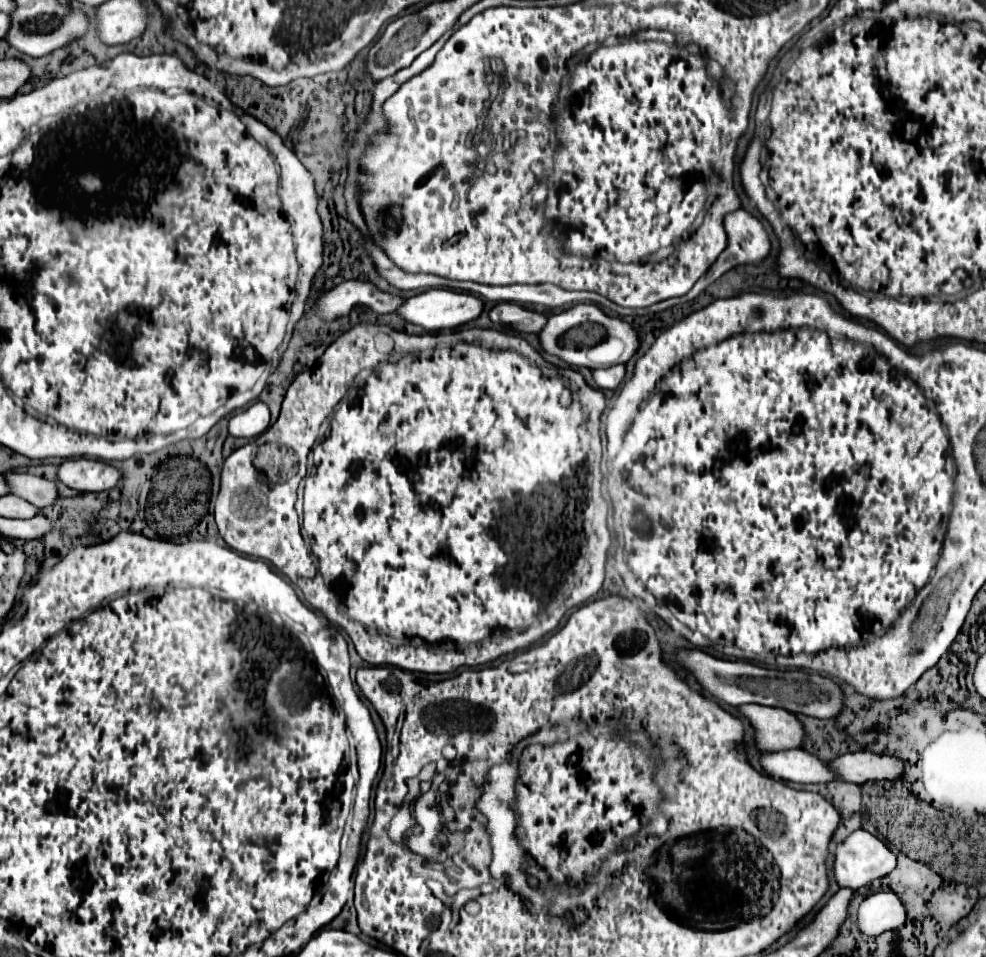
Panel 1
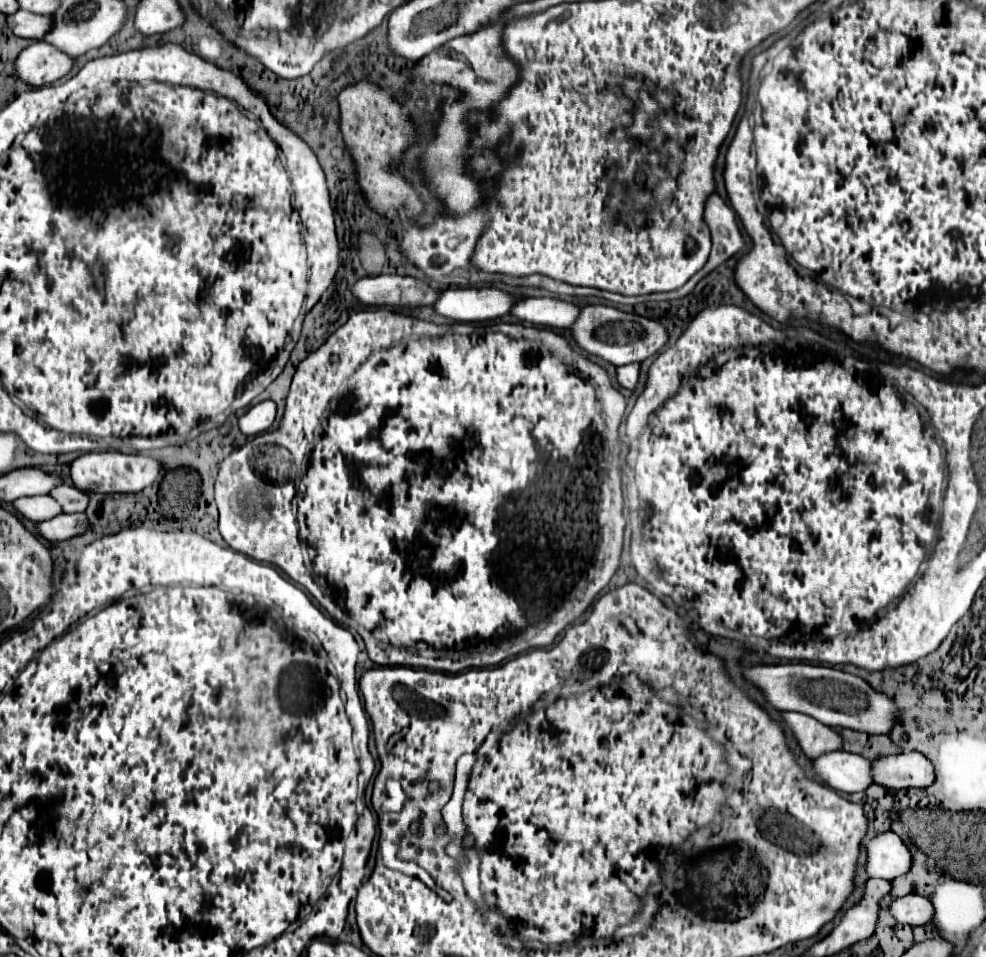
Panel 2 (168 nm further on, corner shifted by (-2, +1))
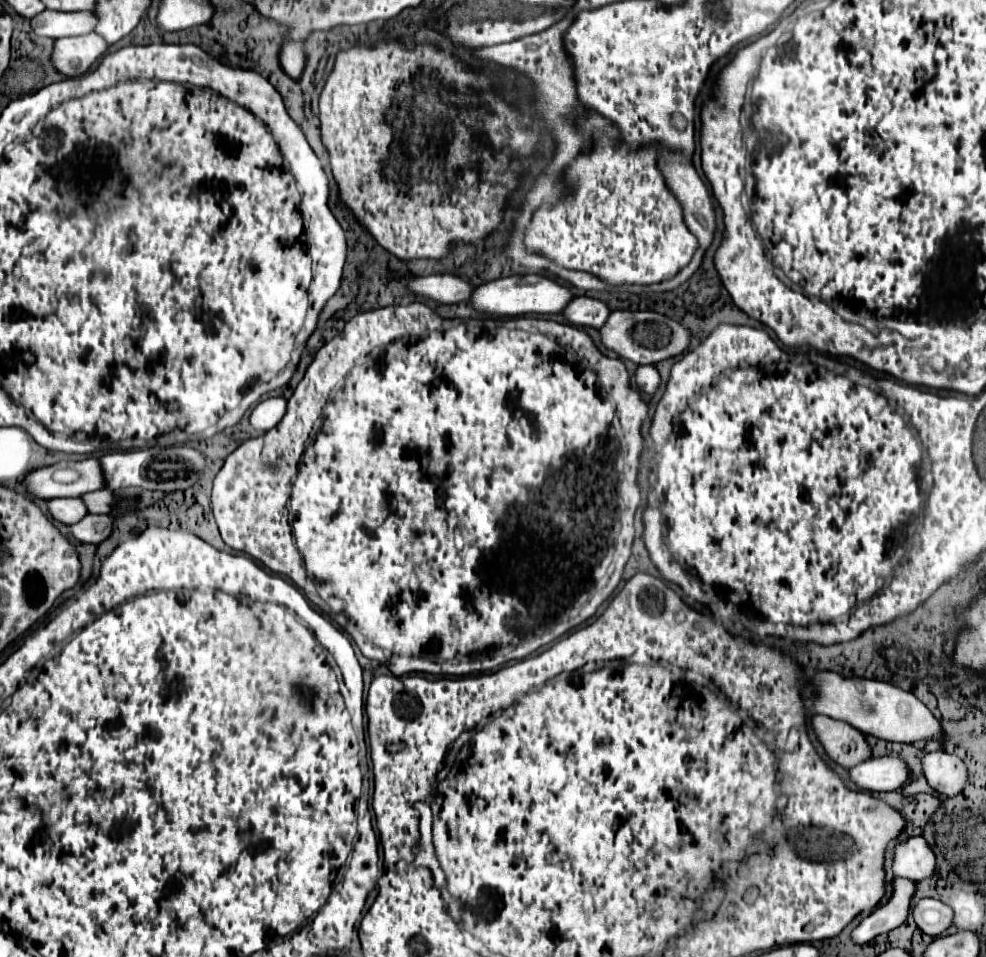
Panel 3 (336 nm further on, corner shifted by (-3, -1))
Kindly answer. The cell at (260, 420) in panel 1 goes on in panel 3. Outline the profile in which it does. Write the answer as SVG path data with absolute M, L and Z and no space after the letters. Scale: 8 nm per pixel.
M267 398L263 400L251 414L251 424L253 428L267 432L271 430L287 412L287 400L285 398Z

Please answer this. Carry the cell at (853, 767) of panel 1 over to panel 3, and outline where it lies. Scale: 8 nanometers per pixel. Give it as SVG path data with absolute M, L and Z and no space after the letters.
M937 750L933 754L925 754L923 758L925 776L931 788L935 788L941 796L957 796L963 792L969 774L963 760L955 754Z

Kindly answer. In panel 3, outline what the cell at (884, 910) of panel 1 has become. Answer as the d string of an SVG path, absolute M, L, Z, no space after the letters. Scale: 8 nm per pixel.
M935 898L919 900L919 904L913 910L913 916L917 926L933 938L941 936L953 924L953 910Z

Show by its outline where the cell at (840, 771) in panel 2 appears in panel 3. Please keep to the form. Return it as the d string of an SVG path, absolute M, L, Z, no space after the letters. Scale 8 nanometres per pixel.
M883 756L861 762L855 768L849 768L849 776L861 790L869 792L891 792L901 790L909 780L909 766L903 758Z

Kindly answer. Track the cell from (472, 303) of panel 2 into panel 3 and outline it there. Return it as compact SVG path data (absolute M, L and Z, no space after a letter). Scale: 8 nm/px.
M525 274L525 276L509 276L483 284L475 288L469 302L479 312L499 314L499 316L523 316L523 314L557 314L565 310L565 306L571 300L573 300L571 290L557 284L555 280L539 274Z

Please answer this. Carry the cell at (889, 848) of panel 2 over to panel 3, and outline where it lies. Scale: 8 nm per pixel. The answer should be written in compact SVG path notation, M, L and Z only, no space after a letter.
M923 836L909 838L907 842L901 842L895 848L893 872L895 876L903 876L919 882L933 876L935 862L937 862L935 852L931 850L931 846Z

